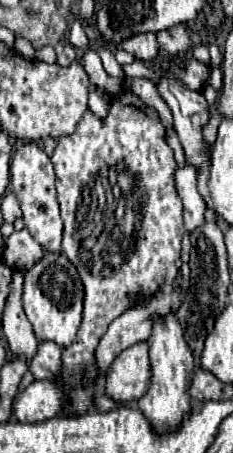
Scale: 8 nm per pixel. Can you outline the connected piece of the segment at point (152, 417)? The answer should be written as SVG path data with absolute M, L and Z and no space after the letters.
M169 314L163 320L155 322L153 334L149 336L147 342L153 376L151 386L145 392L145 396L139 398L137 408L143 410L143 416L147 418L147 422L151 422L151 426L155 426L155 430L159 430L159 434L167 434L167 430L175 430L175 426L183 422L183 414L191 410L191 396L187 392L195 370L195 356L183 338L183 330L175 314Z

